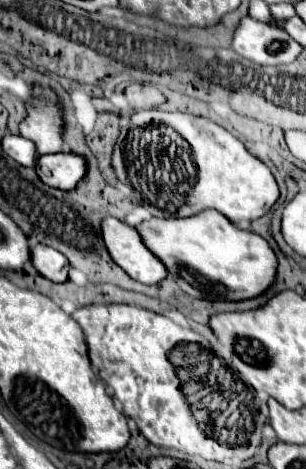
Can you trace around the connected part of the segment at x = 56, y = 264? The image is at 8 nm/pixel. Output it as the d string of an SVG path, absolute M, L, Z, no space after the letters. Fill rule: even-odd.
M37 244L33 246L31 250L31 264L35 266L35 270L51 280L51 282L65 282L67 280L67 258L63 258L59 254L59 250L51 248L51 246L43 246L43 244Z

